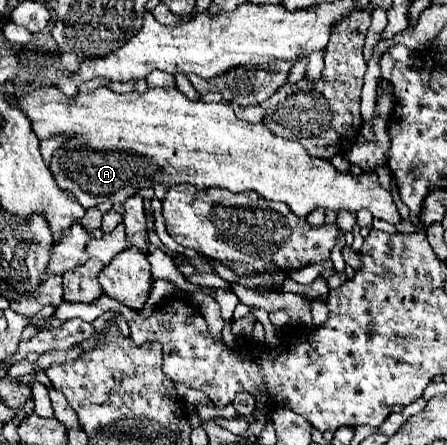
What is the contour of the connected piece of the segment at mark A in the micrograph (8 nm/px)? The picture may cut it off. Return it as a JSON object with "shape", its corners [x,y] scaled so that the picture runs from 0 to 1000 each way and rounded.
{"shape":[[[87,198],[43,220],[43,243],[74,274],[74,292],[87,315],[123,301],[154,306],[154,315],[119,346],[114,391],[123,396],[132,422],[159,431],[186,467],[204,467],[239,449],[253,458],[275,458],[293,436],[306,436],[315,422],[338,422],[351,409],[365,418],[418,409],[445,427],[566,427],[597,449],[638,454],[673,490],[687,490],[705,467],[749,476],[799,476],[808,467],[826,467],[839,490],[852,490],[870,503],[897,499],[875,431],[852,418],[839,387],[808,387],[803,396],[790,396],[785,387],[754,387],[736,360],[691,351],[664,315],[638,315],[629,306],[615,306],[593,279],[562,279],[535,270],[521,243],[499,229],[427,229],[391,198],[333,198],[324,211],[257,211],[244,198],[221,198],[208,211],[172,211],[172,220],[163,225],[150,225],[128,198]]]}

